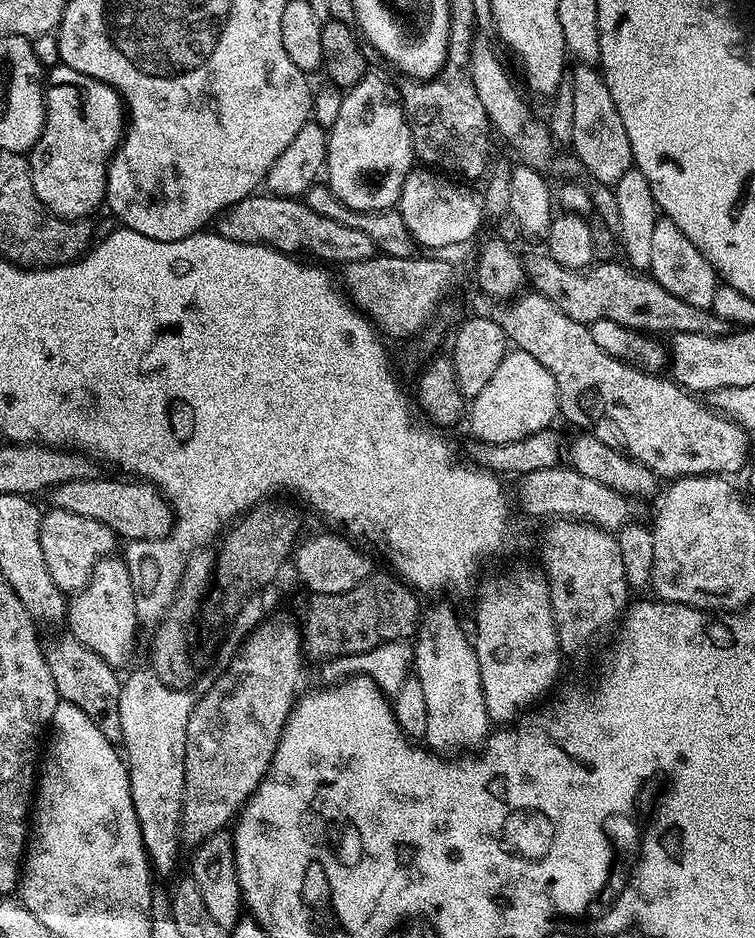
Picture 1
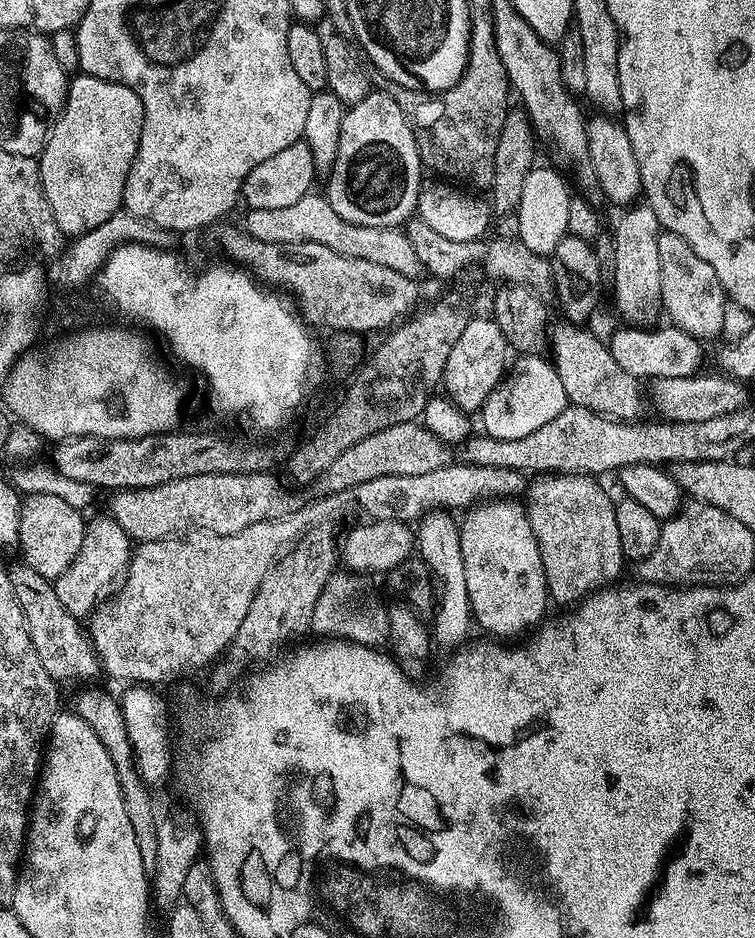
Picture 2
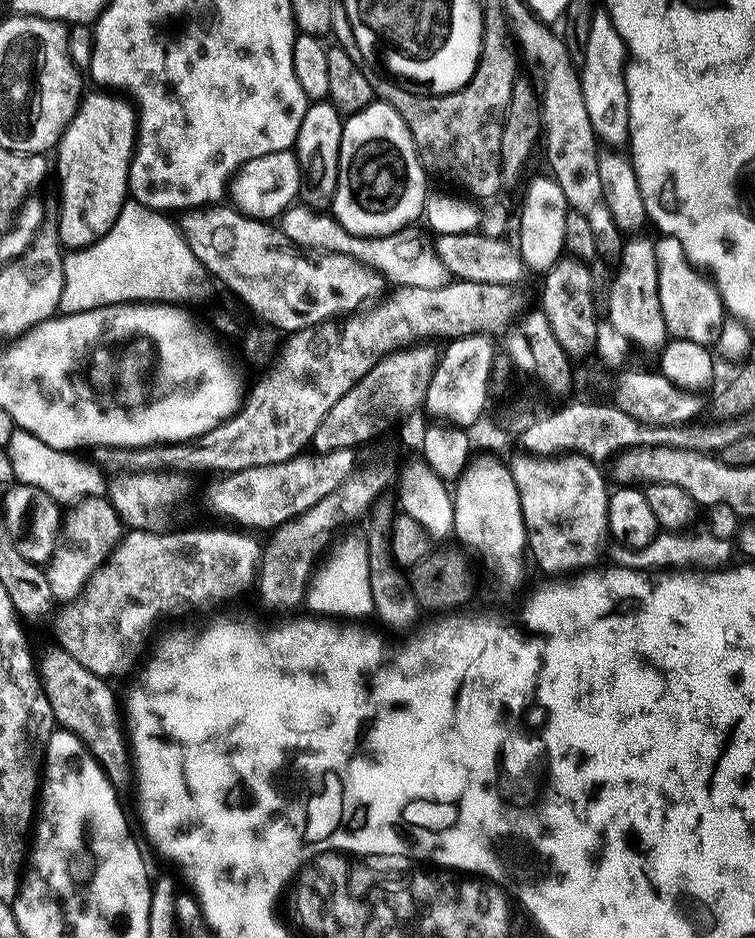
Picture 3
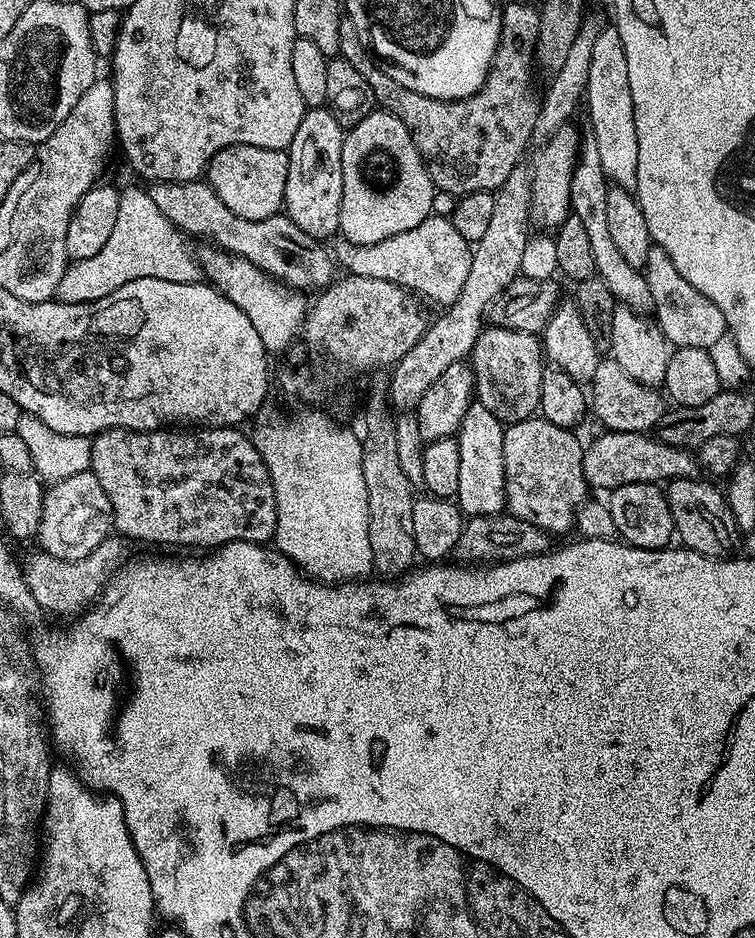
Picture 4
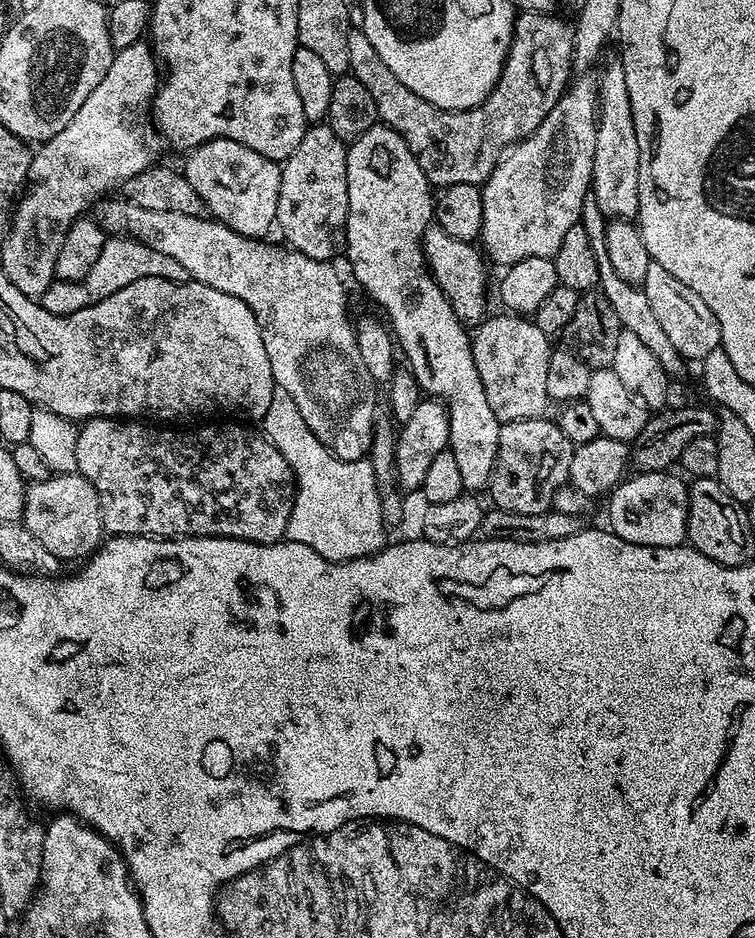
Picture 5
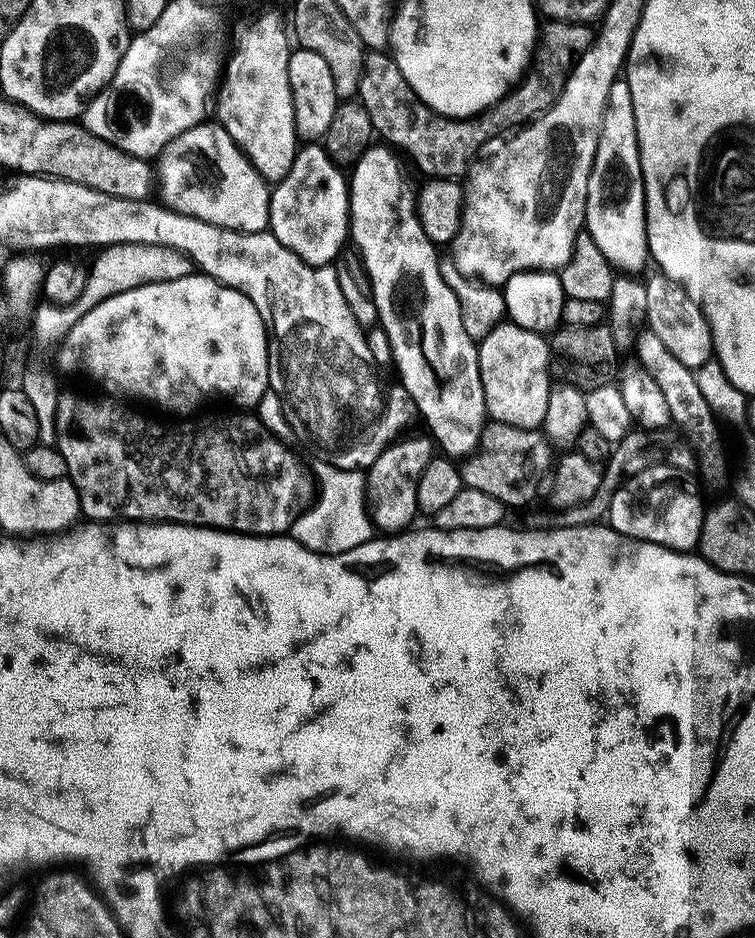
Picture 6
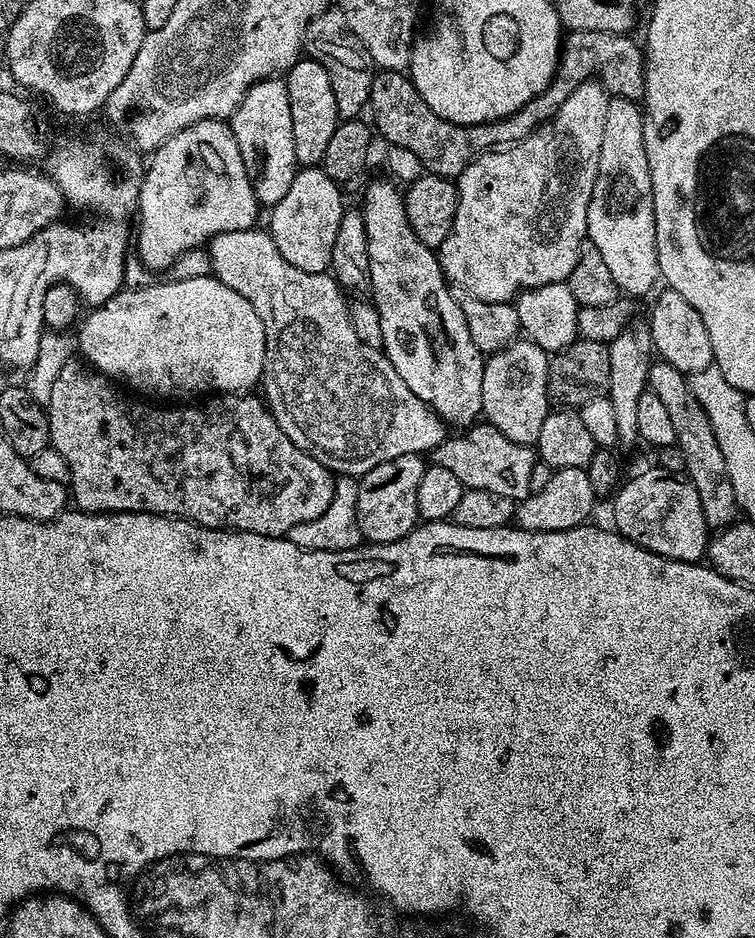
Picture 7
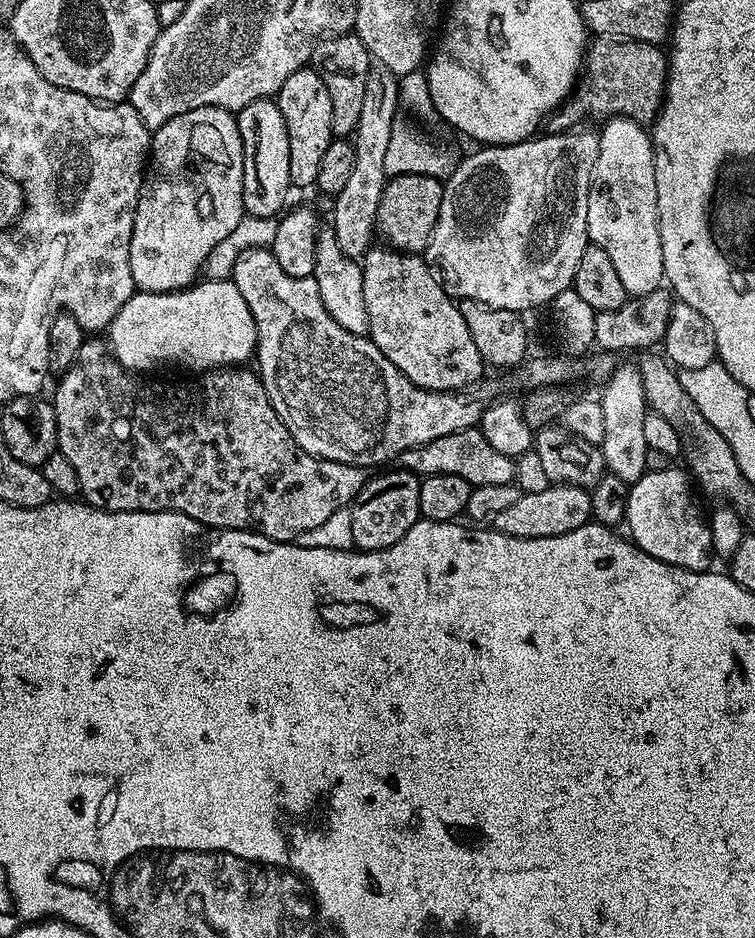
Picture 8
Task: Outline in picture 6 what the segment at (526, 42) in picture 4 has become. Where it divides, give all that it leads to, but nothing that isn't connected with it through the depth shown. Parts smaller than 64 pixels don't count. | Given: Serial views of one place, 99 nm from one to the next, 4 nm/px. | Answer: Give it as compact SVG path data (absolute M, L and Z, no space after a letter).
M548 20L545 25L545 28L543 25L539 29L536 49L532 53L531 63L524 75L521 76L519 83L511 92L504 95L494 107L487 108L478 116L457 118L438 115L433 108L426 106L426 102L422 102L422 98L418 98L418 94L414 94L414 90L402 78L402 70L398 70L398 66L392 61L391 55L387 51L365 51L358 99L362 106L366 106L366 114L370 114L373 133L383 143L403 153L409 161L412 159L425 172L425 177L437 180L463 177L469 171L473 161L477 159L475 156L479 154L480 147L483 144L490 143L499 132L504 132L507 128L516 130L521 126L531 124L536 117L541 116L560 97L566 86L566 78L572 73L572 67L576 64L577 58L592 45L594 32L587 24L571 24L561 20Z

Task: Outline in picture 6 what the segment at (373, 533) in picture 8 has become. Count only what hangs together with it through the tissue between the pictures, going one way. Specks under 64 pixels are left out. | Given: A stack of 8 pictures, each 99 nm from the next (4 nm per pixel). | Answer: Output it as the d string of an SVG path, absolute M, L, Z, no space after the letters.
M424 436L397 439L383 448L371 468L367 469L368 507L373 525L379 531L381 528L381 533L395 534L407 529L413 523L411 520L418 516L418 478L434 455L433 441Z

